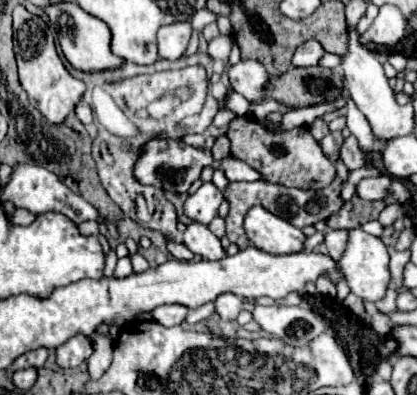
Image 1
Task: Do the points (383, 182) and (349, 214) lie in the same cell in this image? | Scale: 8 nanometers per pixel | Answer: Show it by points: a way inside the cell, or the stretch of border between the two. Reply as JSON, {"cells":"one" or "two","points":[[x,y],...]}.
{"cells":"two","points":[[356,194],[359,195],[359,198],[368,201],[384,200]]}

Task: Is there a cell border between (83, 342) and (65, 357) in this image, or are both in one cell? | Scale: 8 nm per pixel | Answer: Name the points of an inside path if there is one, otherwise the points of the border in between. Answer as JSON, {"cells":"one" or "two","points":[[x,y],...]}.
{"cells":"one","points":[[65,351]]}

